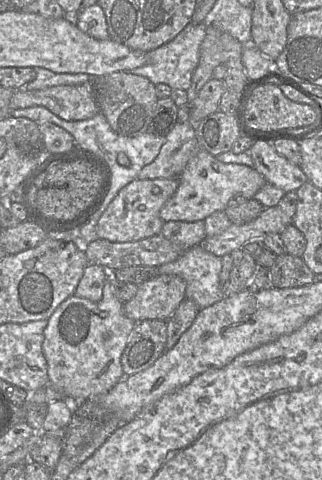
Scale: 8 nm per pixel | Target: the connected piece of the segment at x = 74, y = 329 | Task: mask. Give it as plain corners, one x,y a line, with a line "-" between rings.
109,273
100,301
93,302
72,295
47,320
42,351
47,362
49,384
66,399
72,400
71,404
74,406
102,397
124,378
121,356
136,322
125,315
123,304
114,294
113,278

